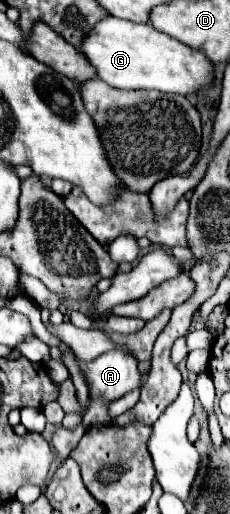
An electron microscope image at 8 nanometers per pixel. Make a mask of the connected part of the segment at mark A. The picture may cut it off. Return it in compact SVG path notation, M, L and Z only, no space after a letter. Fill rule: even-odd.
M72 350L70 351L78 368L80 368L80 372L84 374L84 380L86 380L86 386L88 386L88 396L90 396L90 402L88 402L84 414L82 414L82 426L84 428L110 426L112 418L106 412L108 404L122 398L130 390L142 386L142 376L138 372L138 360L134 356L128 356L128 354L120 352L120 350L110 350L110 352L104 352L102 356L98 356L96 360L92 360L92 362L82 362L74 355Z

